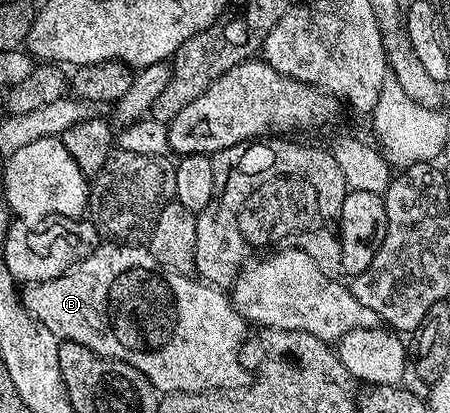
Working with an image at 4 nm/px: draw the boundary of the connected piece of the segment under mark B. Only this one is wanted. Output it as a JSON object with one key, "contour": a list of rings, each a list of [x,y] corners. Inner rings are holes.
{"contour":[[[106,241],[99,246],[97,251],[92,252],[84,261],[80,261],[68,273],[56,277],[52,281],[35,283],[27,286],[21,292],[22,306],[40,320],[45,327],[55,335],[59,341],[68,343],[79,343],[88,349],[92,349],[97,355],[104,359],[119,359],[128,365],[135,367],[140,373],[148,377],[148,381],[159,393],[169,393],[172,391],[183,391],[184,393],[196,393],[197,391],[228,391],[241,388],[242,383],[242,342],[246,339],[248,324],[242,318],[242,314],[235,309],[231,303],[229,294],[225,290],[219,289],[205,281],[197,281],[189,275],[181,275],[175,271],[165,271],[158,264],[156,257],[142,245],[123,245],[118,241]]]}

